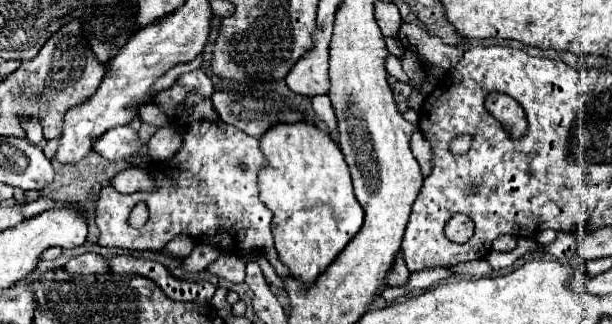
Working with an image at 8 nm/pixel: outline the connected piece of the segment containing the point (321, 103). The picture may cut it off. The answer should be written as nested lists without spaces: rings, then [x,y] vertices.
[[[316,95],[316,97],[312,97],[312,109],[328,125],[330,137],[334,141],[338,141],[338,137],[340,137],[338,135],[338,119],[336,119],[336,113],[334,113],[334,107],[332,107],[328,95]]]

